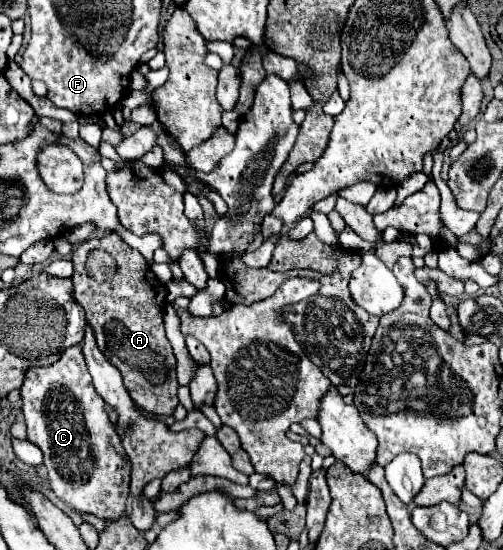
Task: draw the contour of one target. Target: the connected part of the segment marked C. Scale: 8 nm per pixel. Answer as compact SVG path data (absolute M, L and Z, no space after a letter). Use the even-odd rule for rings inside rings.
M72 346L70 350L64 350L62 358L52 366L30 368L20 392L22 412L28 424L28 440L36 444L44 454L44 466L48 470L52 492L78 512L88 512L106 520L120 518L126 512L132 466L126 458L126 452L122 450L122 442L114 430L114 424L108 420L104 400L94 390L82 348Z

